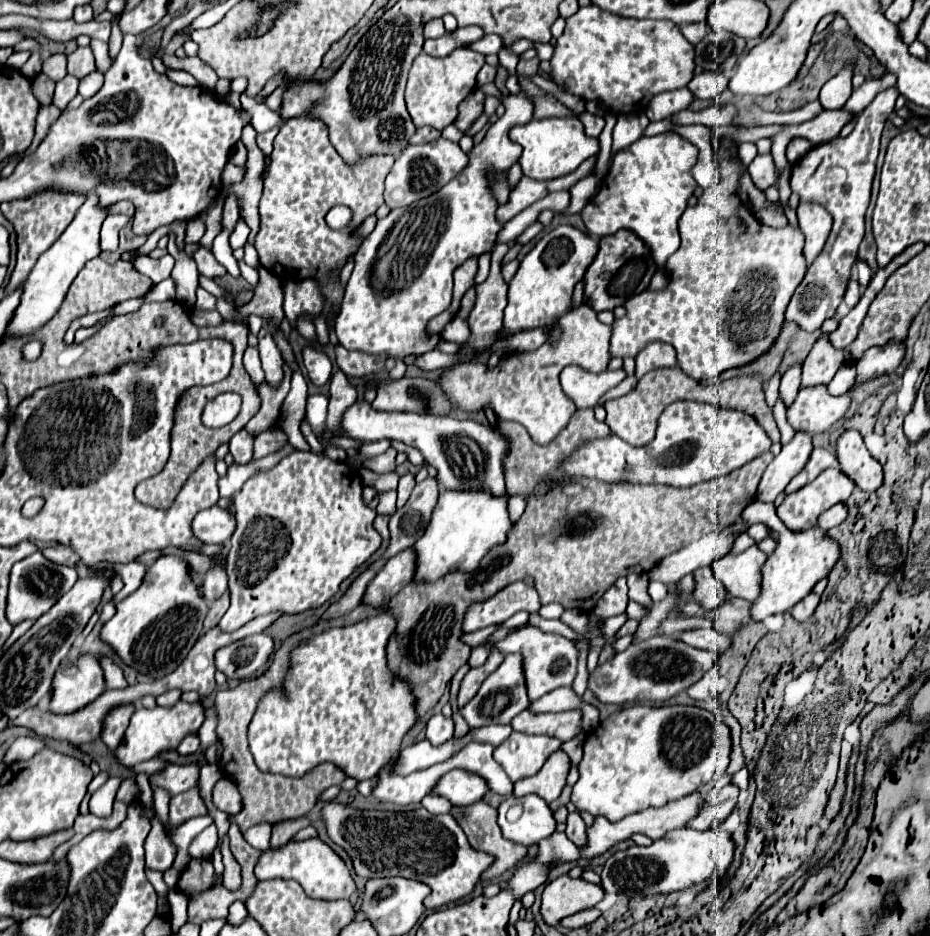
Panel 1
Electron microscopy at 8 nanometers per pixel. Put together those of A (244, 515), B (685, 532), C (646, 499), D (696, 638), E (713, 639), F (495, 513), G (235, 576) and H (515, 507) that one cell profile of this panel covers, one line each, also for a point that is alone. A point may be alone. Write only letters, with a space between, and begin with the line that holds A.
A G
B C
D E
F
H

